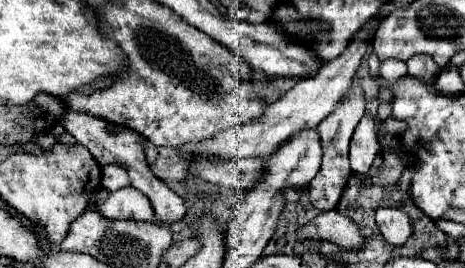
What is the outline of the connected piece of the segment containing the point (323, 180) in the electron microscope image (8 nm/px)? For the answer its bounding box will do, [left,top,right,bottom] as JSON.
[309,88,365,210]

